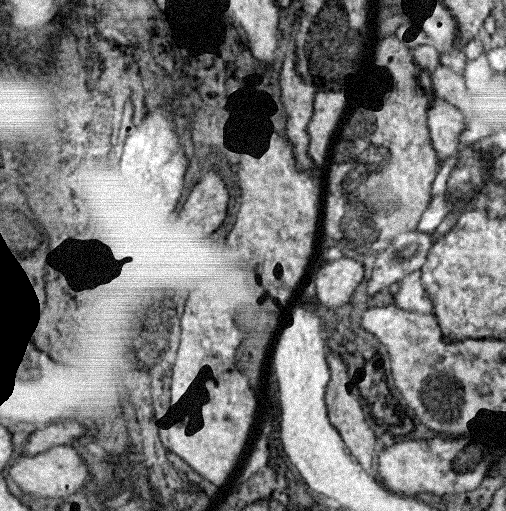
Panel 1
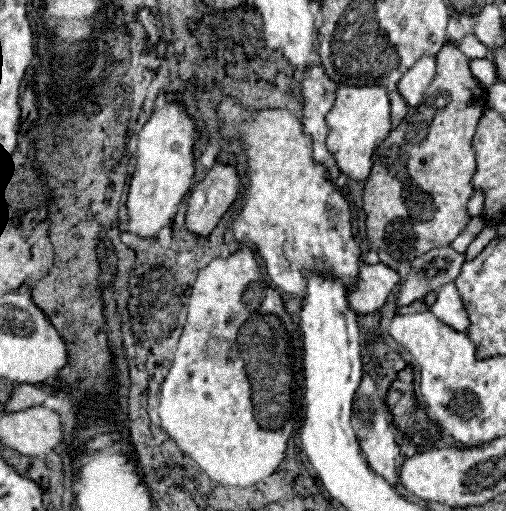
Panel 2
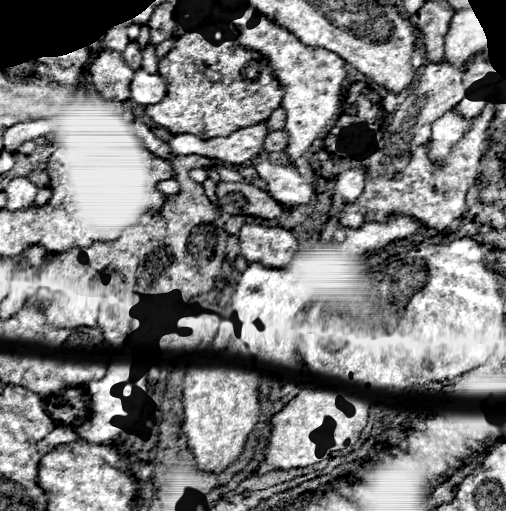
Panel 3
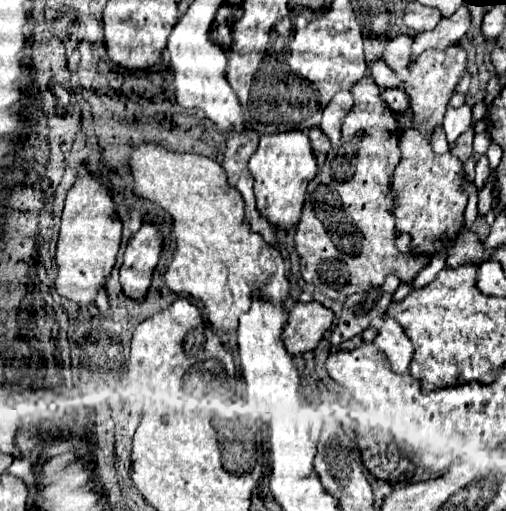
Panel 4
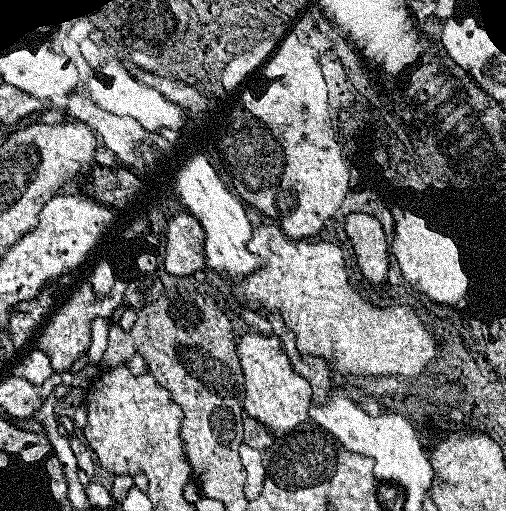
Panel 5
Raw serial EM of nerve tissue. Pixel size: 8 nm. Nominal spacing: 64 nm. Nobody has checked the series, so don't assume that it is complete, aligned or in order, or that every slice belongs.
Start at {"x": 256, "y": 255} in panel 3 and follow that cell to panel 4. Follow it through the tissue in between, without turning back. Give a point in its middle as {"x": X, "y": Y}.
{"x": 307, "y": 324}

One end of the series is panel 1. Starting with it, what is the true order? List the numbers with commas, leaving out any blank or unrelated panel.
1, 2, 4, 5, 3

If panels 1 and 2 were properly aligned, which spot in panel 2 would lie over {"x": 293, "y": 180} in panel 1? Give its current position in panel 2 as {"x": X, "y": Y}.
{"x": 311, "y": 166}

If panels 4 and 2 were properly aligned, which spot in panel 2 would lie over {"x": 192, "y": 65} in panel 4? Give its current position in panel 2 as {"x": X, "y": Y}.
{"x": 273, "y": 17}

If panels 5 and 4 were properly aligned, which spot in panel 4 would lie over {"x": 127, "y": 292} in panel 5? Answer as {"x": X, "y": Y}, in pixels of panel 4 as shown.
{"x": 374, "y": 311}

